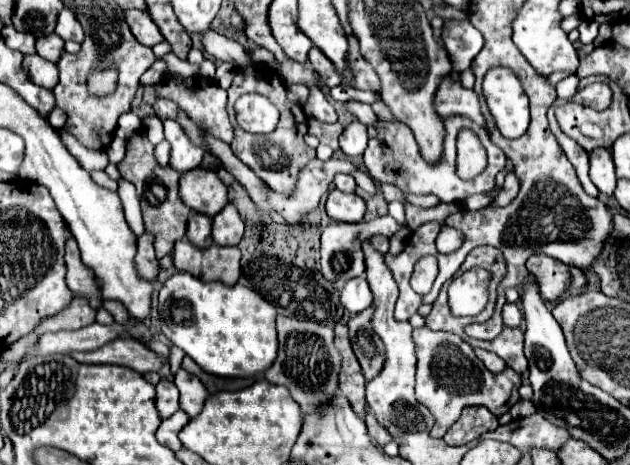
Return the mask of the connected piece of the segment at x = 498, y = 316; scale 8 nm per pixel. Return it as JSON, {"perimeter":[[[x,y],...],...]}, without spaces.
{"perimeter":[[[502,296],[496,302],[494,316],[488,322],[484,322],[484,324],[470,324],[470,326],[466,326],[466,334],[472,336],[472,338],[480,338],[480,340],[494,340],[502,332],[502,328],[504,328],[504,324],[502,324],[502,308],[504,308],[504,304],[506,304],[506,298]]]}

